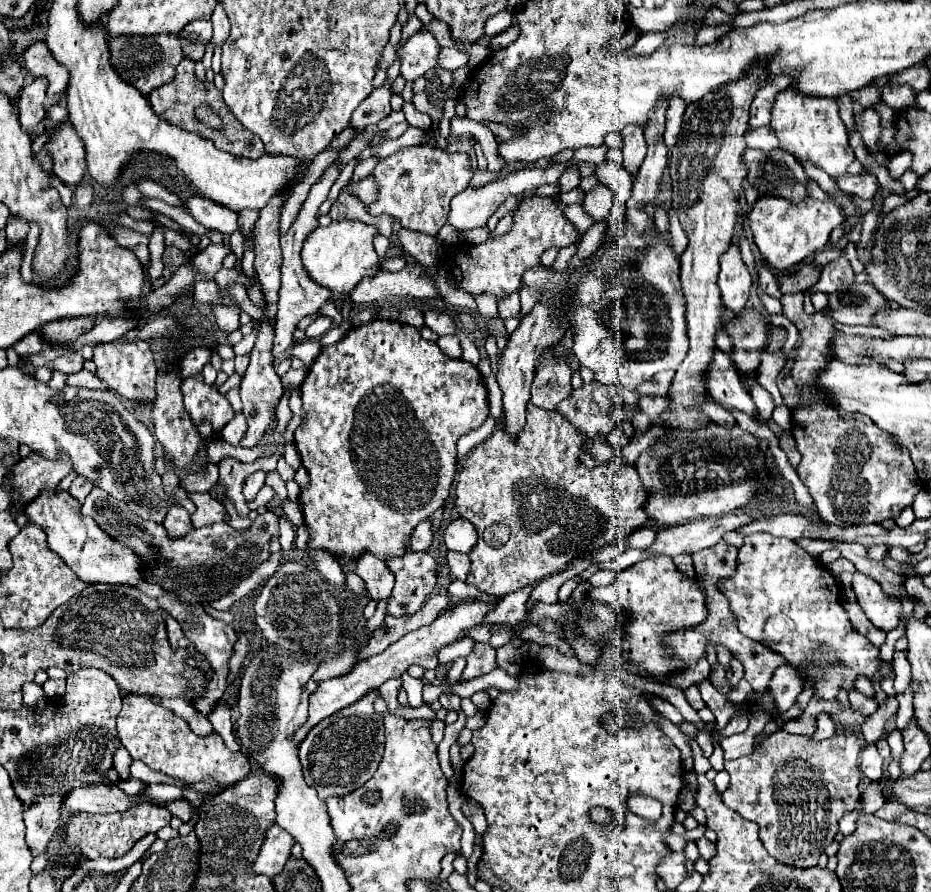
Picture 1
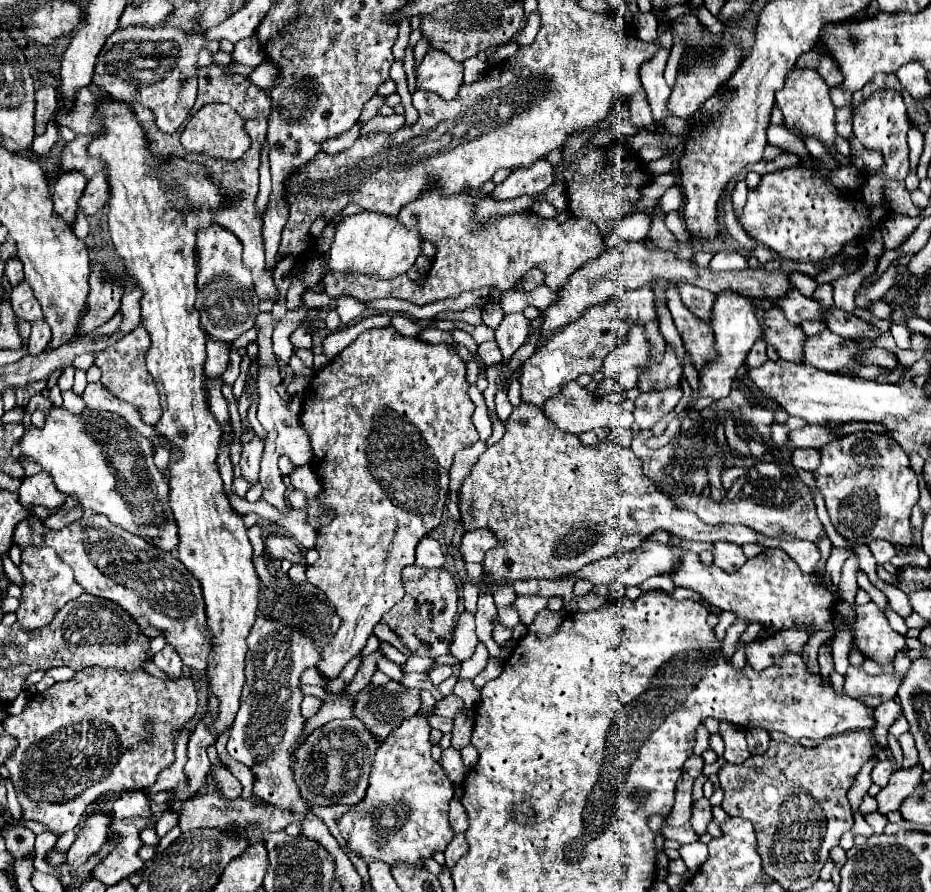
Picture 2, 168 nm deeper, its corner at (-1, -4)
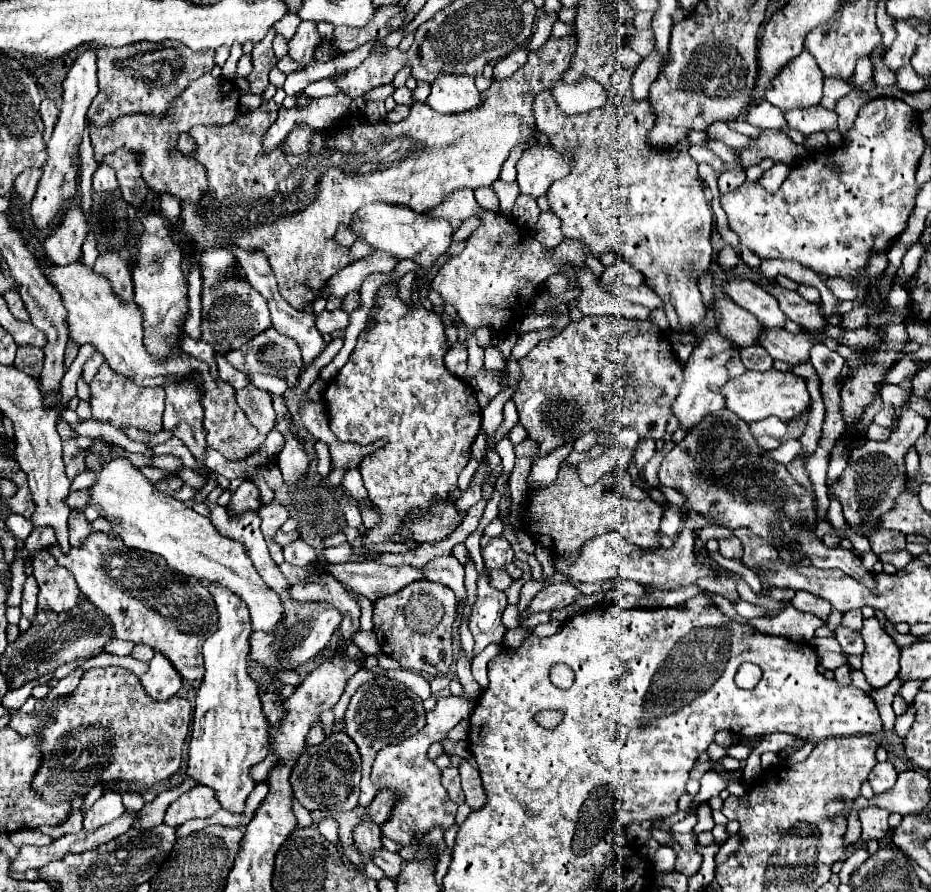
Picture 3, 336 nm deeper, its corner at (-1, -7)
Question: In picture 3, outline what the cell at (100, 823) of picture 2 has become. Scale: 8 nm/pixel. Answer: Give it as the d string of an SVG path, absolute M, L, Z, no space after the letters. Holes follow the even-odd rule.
M106 791L88 811L84 817L84 829L94 831L96 827L110 823L112 819L118 819L124 813L122 797L118 791Z

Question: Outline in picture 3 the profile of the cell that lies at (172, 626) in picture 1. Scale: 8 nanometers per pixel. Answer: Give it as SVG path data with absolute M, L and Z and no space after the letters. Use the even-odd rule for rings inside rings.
M156 653L150 661L148 671L140 677L140 683L148 691L148 695L152 695L152 699L160 701L174 697L182 685L182 679L178 671L172 667L172 663L168 663L164 655Z

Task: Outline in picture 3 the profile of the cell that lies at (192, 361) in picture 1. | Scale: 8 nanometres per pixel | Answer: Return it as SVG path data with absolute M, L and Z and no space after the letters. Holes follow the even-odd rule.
M274 327L256 335L244 347L226 353L228 363L244 373L266 373L280 377L288 383L288 389L296 387L296 381L302 373L298 365L298 347L296 341L280 335Z

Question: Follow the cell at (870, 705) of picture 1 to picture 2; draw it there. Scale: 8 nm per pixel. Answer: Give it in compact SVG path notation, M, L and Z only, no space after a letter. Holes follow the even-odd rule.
M850 668L844 682L844 692L854 700L862 700L870 708L878 708L882 702L894 698L896 688L900 686L900 680L902 676L898 676L896 672L870 676L862 670Z

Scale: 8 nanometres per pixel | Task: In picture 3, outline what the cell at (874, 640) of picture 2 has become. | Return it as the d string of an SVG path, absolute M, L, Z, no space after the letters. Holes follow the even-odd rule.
M876 617L864 619L860 633L866 643L866 651L862 655L862 673L866 675L870 687L886 687L900 671L900 649L882 629Z

